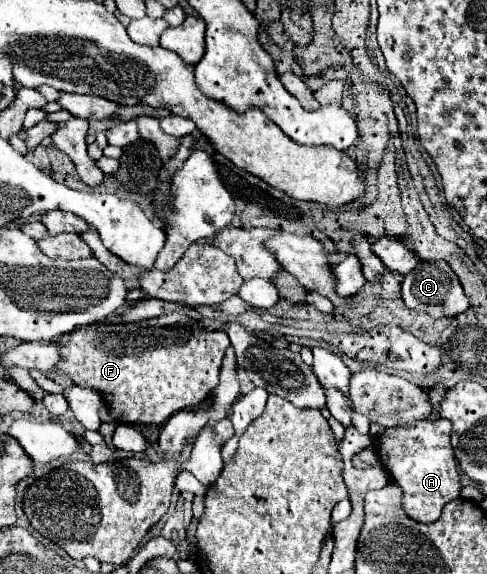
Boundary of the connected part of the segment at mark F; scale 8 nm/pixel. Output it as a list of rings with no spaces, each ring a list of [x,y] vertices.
[[[173,312],[137,324],[93,324],[77,328],[59,338],[63,360],[57,370],[67,374],[81,388],[87,386],[107,394],[107,406],[117,422],[161,426],[173,412],[193,408],[209,396],[219,382],[219,368],[227,348],[229,336],[223,330],[207,330],[187,314]]]

